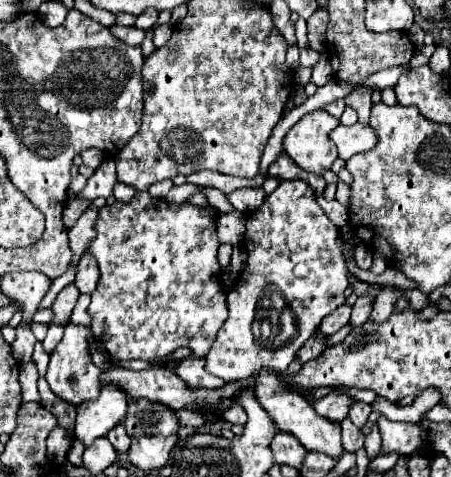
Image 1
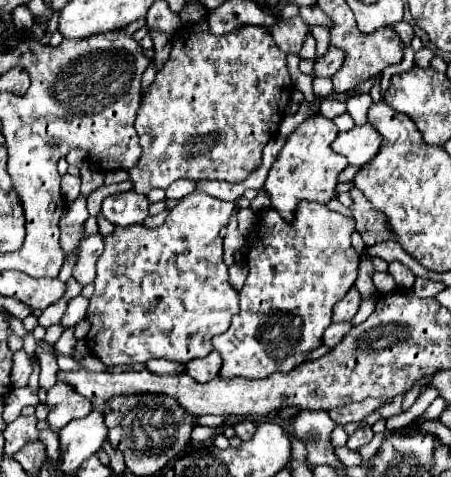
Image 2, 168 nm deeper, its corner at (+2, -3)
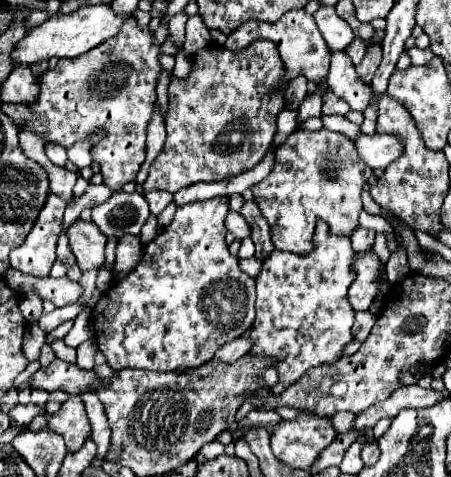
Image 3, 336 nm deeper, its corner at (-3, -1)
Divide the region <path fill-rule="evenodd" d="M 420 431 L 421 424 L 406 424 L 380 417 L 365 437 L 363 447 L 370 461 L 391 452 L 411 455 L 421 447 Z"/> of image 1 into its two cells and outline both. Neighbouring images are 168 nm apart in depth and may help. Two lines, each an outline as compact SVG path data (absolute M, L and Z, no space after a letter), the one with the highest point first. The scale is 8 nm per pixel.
M385 417L376 420L382 437L380 455L391 452L411 455L421 447L421 424L406 424L406 422L391 421Z
M377 420L373 424L373 427L369 434L364 440L364 449L366 450L366 455L370 461L373 461L376 457L380 455L380 448L382 447L382 440L380 435L380 429L377 425Z

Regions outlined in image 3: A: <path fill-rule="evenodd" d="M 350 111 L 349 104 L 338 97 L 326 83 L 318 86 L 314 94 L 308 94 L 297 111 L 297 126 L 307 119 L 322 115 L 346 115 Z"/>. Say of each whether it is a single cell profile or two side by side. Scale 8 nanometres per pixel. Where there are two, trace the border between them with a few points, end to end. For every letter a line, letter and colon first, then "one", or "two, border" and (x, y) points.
A: two, border (327, 87), (321, 94), (322, 114)

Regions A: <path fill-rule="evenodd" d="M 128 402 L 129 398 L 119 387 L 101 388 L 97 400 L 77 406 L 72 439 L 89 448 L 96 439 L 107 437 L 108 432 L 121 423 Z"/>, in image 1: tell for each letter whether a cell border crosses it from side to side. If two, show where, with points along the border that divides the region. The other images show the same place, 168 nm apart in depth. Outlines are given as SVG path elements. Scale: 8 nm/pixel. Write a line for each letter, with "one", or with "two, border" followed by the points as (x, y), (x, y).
A: one

